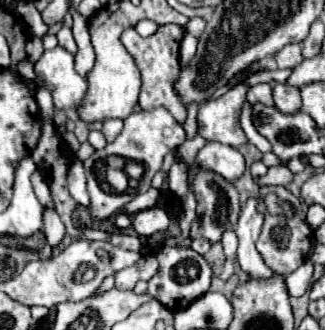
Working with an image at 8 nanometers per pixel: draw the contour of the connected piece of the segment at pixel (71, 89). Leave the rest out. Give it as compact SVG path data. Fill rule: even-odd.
M56 46L54 50L46 50L38 62L34 62L34 86L48 88L54 98L54 106L68 110L78 108L86 94L86 78L82 78L74 70L74 56Z

